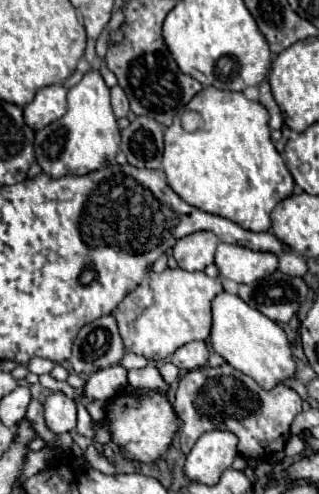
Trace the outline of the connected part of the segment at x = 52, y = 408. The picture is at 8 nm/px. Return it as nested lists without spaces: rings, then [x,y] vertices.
[[[51,393],[45,407],[45,425],[51,433],[63,435],[77,427],[77,405],[65,393]]]

